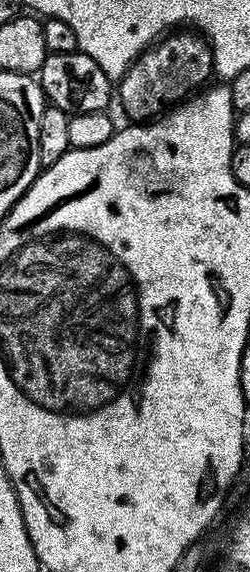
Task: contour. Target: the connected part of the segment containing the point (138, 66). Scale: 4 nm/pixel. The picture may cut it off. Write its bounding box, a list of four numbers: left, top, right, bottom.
[115,31,213,123]

